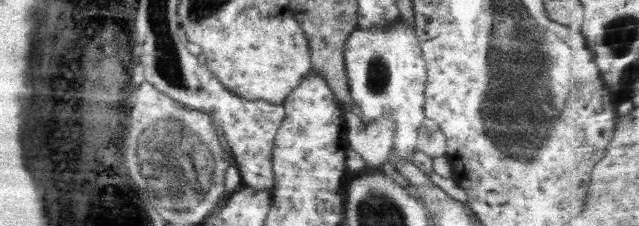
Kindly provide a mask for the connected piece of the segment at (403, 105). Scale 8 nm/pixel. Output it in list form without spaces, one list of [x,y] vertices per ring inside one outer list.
[[[400,16],[391,28],[383,30],[359,30],[351,31],[345,45],[343,45],[343,60],[345,63],[346,79],[348,79],[348,93],[351,94],[355,105],[353,116],[358,125],[365,125],[382,116],[390,118],[395,123],[394,142],[392,142],[389,161],[398,160],[400,163],[413,159],[413,153],[418,139],[418,128],[426,119],[424,113],[424,91],[427,73],[425,61],[422,55],[420,42],[414,26],[407,24]]]

